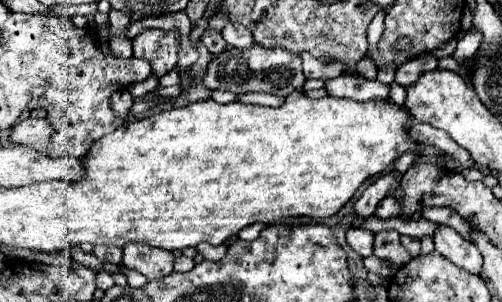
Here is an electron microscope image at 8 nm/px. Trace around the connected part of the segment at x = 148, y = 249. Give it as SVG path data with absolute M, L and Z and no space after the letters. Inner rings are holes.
M126 244L122 264L144 274L148 280L160 280L172 272L174 254L148 244Z

